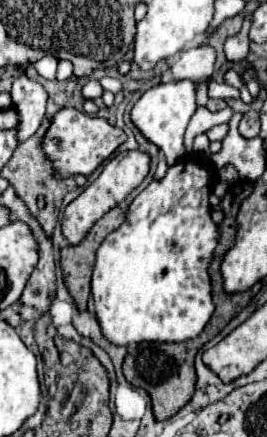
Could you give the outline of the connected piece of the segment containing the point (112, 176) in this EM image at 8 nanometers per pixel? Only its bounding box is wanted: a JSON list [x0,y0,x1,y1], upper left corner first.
[63,149,151,245]

